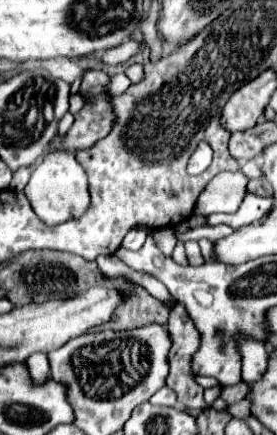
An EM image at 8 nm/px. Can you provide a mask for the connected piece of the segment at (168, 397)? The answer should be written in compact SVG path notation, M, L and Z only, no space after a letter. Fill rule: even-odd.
M161 387L151 399L149 399L151 405L165 405L165 407L173 407L177 403L177 397L175 393L169 389L169 387Z

